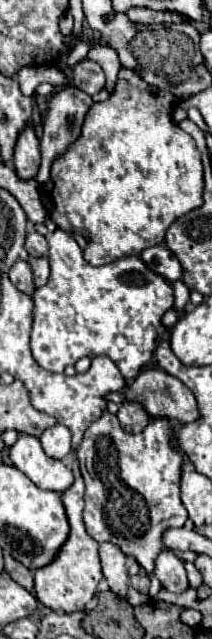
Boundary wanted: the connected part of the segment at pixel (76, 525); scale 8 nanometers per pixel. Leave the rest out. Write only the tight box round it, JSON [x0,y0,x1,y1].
[34,459,104,613]

